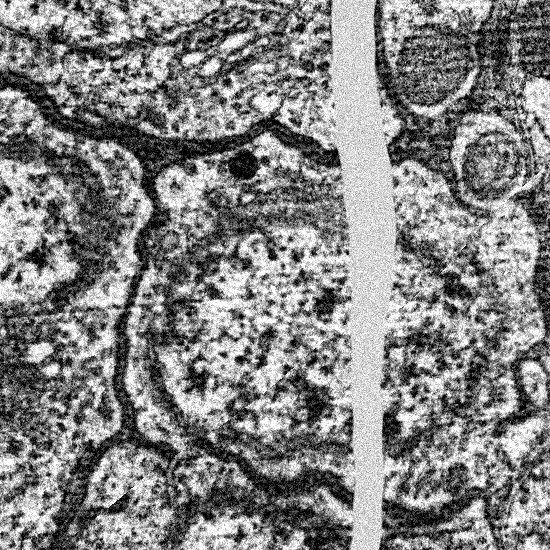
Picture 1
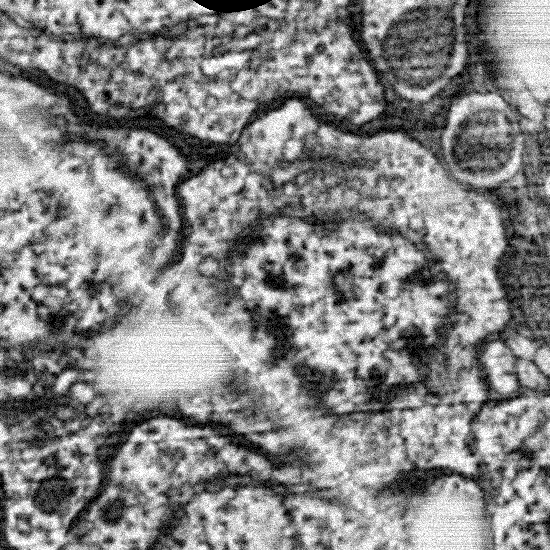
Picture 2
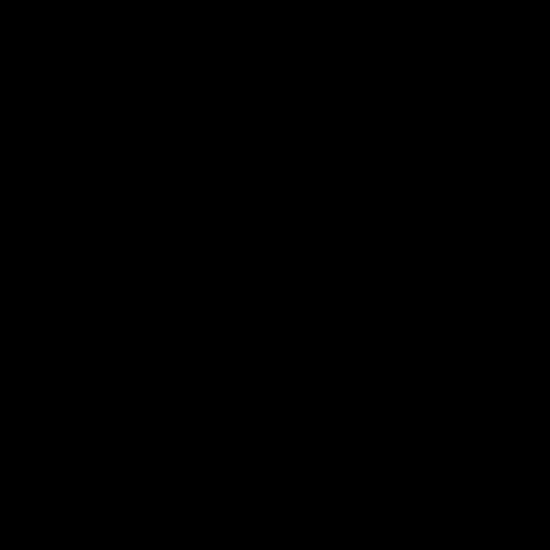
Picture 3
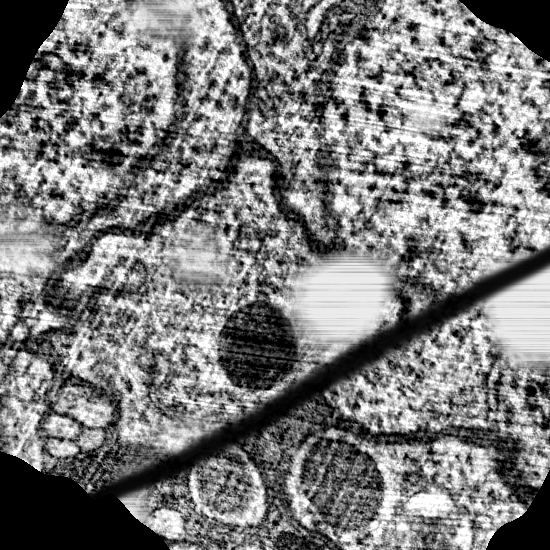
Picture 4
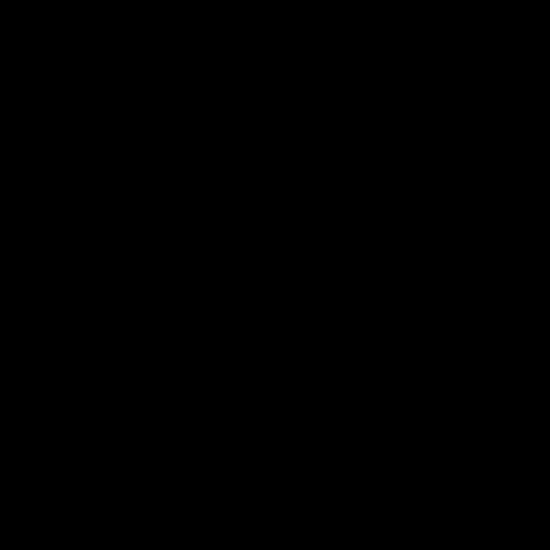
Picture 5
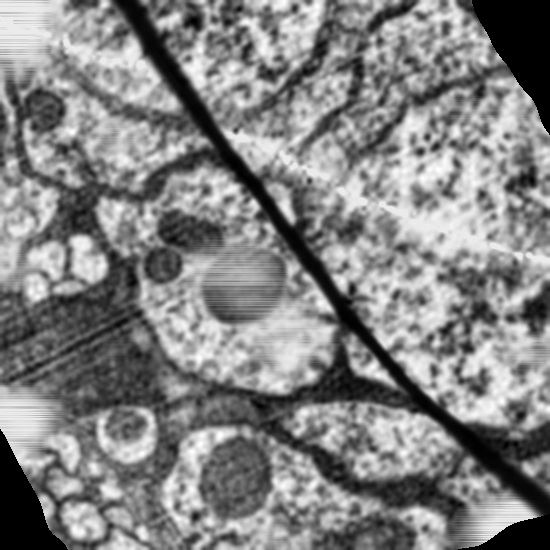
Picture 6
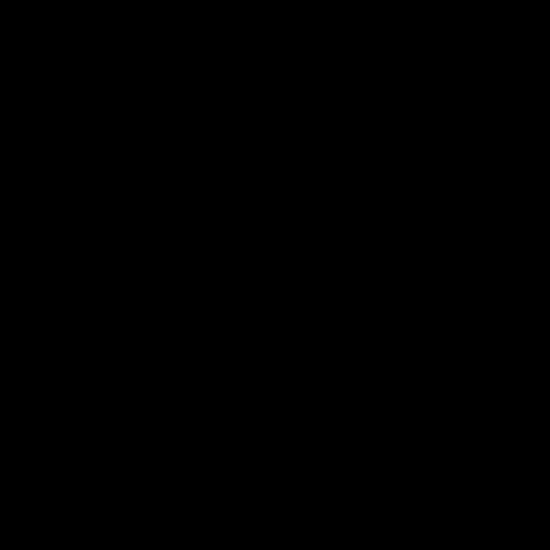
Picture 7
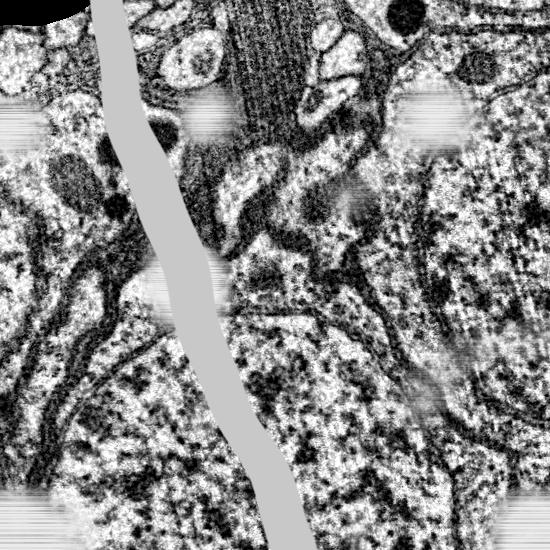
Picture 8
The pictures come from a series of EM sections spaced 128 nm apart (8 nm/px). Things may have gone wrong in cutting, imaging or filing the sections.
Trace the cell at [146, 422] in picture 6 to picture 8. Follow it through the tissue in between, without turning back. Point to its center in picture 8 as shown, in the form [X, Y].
[196, 60]

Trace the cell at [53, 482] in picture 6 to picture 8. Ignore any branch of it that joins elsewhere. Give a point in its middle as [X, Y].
[134, 7]

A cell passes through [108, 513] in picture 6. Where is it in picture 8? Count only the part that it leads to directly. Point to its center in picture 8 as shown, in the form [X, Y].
[58, 58]

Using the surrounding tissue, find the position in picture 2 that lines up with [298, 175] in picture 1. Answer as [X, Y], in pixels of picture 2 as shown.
[335, 144]

